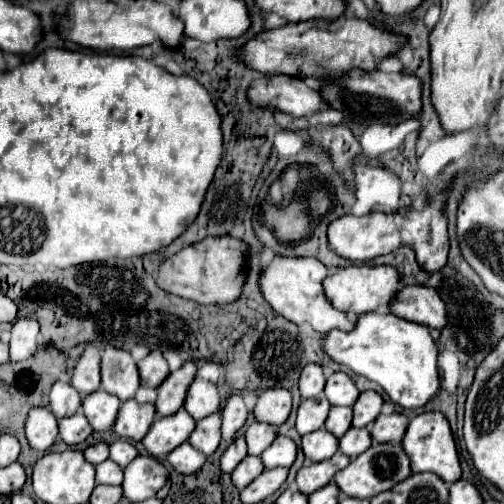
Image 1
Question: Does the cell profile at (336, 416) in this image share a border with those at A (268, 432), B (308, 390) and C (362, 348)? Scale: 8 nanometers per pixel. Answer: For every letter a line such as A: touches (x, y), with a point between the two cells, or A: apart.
A: apart
B: apart
C: apart

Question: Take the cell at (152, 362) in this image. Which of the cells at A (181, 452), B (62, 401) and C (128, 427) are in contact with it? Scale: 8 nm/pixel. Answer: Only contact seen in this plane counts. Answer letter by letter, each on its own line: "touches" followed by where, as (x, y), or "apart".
A: apart
B: apart
C: touches (143, 403)

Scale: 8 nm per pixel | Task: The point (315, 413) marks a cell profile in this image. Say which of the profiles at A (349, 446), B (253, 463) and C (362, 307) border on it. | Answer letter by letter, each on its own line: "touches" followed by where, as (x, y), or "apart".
A: apart
B: apart
C: apart

